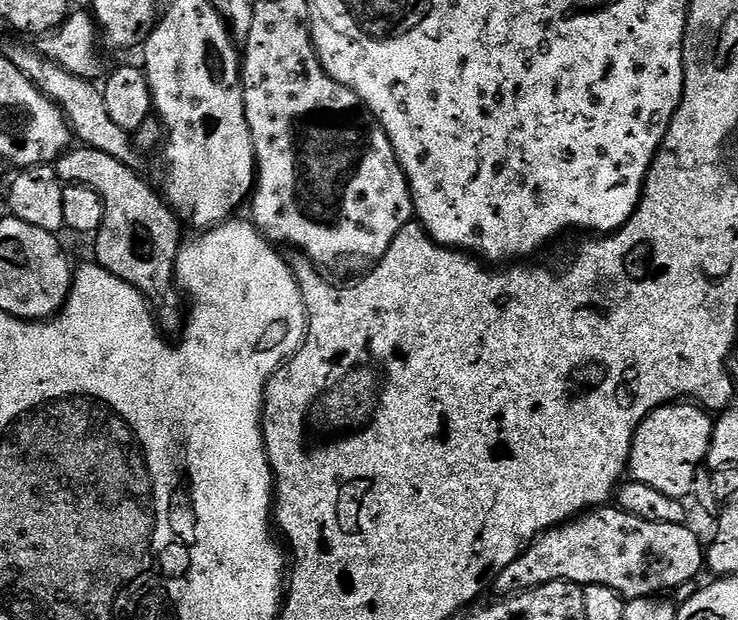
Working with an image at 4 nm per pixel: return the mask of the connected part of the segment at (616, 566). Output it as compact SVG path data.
M619 506L594 508L536 537L517 560L495 577L494 588L496 584L500 594L519 594L555 580L569 580L581 586L605 584L623 596L625 601L659 597L666 594L662 592L690 583L699 574L700 568L702 572L705 567L705 545L700 545L699 538L690 529L688 524L646 522L642 518L634 518L634 514L626 514Z

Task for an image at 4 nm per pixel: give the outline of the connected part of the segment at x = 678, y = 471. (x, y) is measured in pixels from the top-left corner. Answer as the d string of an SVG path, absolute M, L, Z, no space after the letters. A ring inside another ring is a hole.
M673 402L655 408L632 439L627 467L631 479L654 486L654 490L662 490L662 494L675 500L691 497L696 477L708 458L713 423L713 417L695 402Z

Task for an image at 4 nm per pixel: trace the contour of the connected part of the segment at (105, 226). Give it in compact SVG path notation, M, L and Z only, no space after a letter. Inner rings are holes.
M83 146L69 147L68 151L55 161L58 178L65 185L89 184L104 200L104 217L100 231L95 233L95 263L110 274L122 278L143 294L148 301L161 333L179 333L182 328L182 312L176 308L185 307L186 300L178 291L176 259L182 247L180 240L181 221L177 213L169 208L168 201L143 180L137 169L127 168L122 162Z

